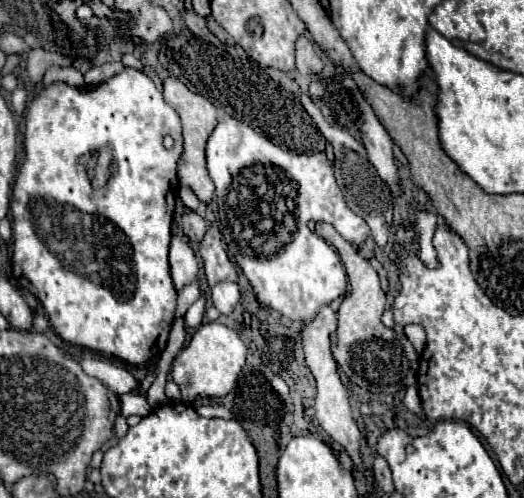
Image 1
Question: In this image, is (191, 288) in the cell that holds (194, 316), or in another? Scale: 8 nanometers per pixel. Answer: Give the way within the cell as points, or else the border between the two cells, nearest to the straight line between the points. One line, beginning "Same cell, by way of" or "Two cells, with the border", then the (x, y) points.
Two cells, with the border (185, 316), (185, 314), (188, 312), (188, 309), (200, 298), (202, 292)

